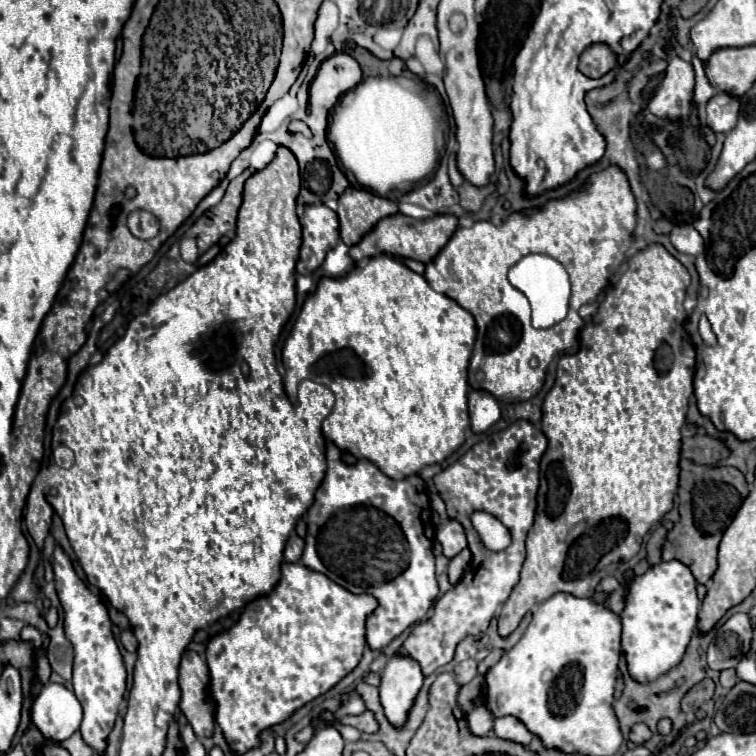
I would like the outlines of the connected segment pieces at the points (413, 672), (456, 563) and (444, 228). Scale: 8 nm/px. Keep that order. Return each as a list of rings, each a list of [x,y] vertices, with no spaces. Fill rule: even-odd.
[[[393,655],[381,675],[379,697],[387,721],[395,729],[403,729],[409,711],[415,705],[415,697],[423,685],[423,675],[417,661],[411,657]]]
[[[463,549],[463,553],[459,553],[457,557],[453,557],[449,561],[449,569],[447,569],[447,575],[449,579],[461,579],[467,563],[471,561],[471,551],[469,549]]]
[[[397,213],[395,217],[385,217],[383,221],[379,221],[357,245],[349,247],[349,255],[353,261],[363,261],[367,257],[389,253],[399,259],[415,259],[421,263],[429,263],[445,247],[455,229],[457,229],[455,215],[435,215],[425,221],[415,221],[407,215]]]

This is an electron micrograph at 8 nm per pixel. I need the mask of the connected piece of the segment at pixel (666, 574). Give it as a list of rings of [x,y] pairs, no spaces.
[[[661,561],[629,585],[621,611],[621,649],[625,653],[627,671],[635,683],[651,683],[683,661],[701,605],[695,585],[691,571],[681,561]]]

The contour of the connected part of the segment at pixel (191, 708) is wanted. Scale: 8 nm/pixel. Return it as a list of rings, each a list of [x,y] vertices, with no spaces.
[[[185,651],[179,665],[179,687],[181,701],[179,709],[187,717],[197,737],[207,737],[213,733],[213,703],[207,701],[209,669],[207,663],[195,651]]]

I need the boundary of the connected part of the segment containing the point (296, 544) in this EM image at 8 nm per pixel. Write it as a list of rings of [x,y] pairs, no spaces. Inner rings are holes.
[[[291,535],[289,541],[287,541],[287,545],[285,545],[285,553],[283,553],[285,561],[289,561],[289,563],[297,563],[297,561],[301,559],[301,555],[303,555],[303,547],[305,547],[303,539],[297,537],[297,535]]]

